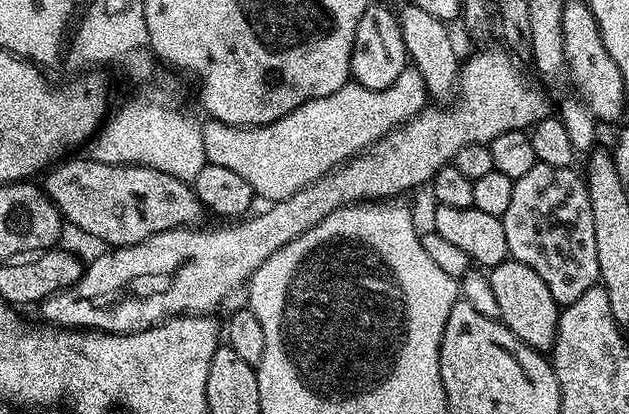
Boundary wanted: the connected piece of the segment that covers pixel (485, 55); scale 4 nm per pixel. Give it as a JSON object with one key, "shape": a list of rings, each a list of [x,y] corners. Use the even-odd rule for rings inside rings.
{"shape":[[[499,50],[499,52],[477,52],[469,61],[462,63],[459,68],[459,87],[456,89],[456,99],[449,105],[450,108],[432,108],[432,106],[426,107],[418,116],[414,116],[408,124],[387,133],[383,139],[378,140],[376,144],[372,145],[368,150],[356,155],[352,160],[340,165],[336,170],[329,173],[327,176],[321,177],[316,183],[310,184],[307,188],[301,188],[298,192],[290,192],[281,200],[278,204],[270,206],[266,212],[261,212],[258,216],[250,215],[248,218],[242,219],[234,228],[213,228],[210,232],[196,232],[196,227],[183,227],[177,229],[167,230],[165,233],[155,234],[153,237],[147,238],[145,241],[139,242],[137,245],[127,245],[125,247],[114,247],[112,250],[105,250],[105,253],[94,262],[93,265],[84,269],[81,283],[72,287],[67,288],[63,292],[57,293],[55,296],[49,297],[48,300],[44,301],[40,305],[41,312],[46,316],[48,323],[53,326],[60,326],[63,328],[72,328],[74,330],[96,330],[99,332],[120,332],[122,334],[126,332],[142,332],[145,328],[152,328],[154,324],[160,324],[163,320],[168,320],[170,316],[200,316],[202,314],[213,314],[216,313],[216,308],[232,294],[236,288],[241,288],[250,283],[256,277],[257,271],[261,266],[267,262],[267,258],[271,258],[271,254],[275,254],[280,248],[286,248],[288,244],[292,244],[294,240],[301,239],[305,235],[305,232],[309,231],[311,227],[315,226],[319,222],[323,222],[325,218],[337,208],[342,206],[353,206],[358,196],[366,196],[366,193],[384,193],[386,192],[399,192],[400,188],[404,188],[406,191],[415,190],[420,184],[428,185],[433,180],[437,172],[444,165],[448,165],[453,159],[453,155],[459,151],[463,146],[468,144],[489,144],[497,136],[502,136],[508,132],[520,132],[528,129],[530,126],[537,124],[538,121],[548,117],[551,110],[545,105],[545,100],[524,80],[525,76],[520,71],[513,68],[509,61],[509,54],[505,50]],[[169,276],[169,281],[166,282],[165,288],[157,288],[154,292],[149,292],[146,296],[125,296],[118,304],[113,304],[112,296],[117,296],[121,291],[124,290],[128,284],[133,284],[136,280],[165,280]]]}

